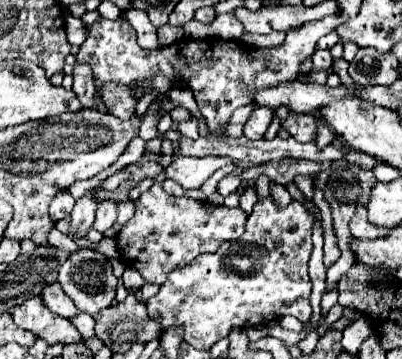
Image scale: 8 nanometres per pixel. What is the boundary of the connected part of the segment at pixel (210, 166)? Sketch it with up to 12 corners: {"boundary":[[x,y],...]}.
{"boundary":[[179,156],[167,168],[165,176],[185,190],[201,184],[227,158]]}

